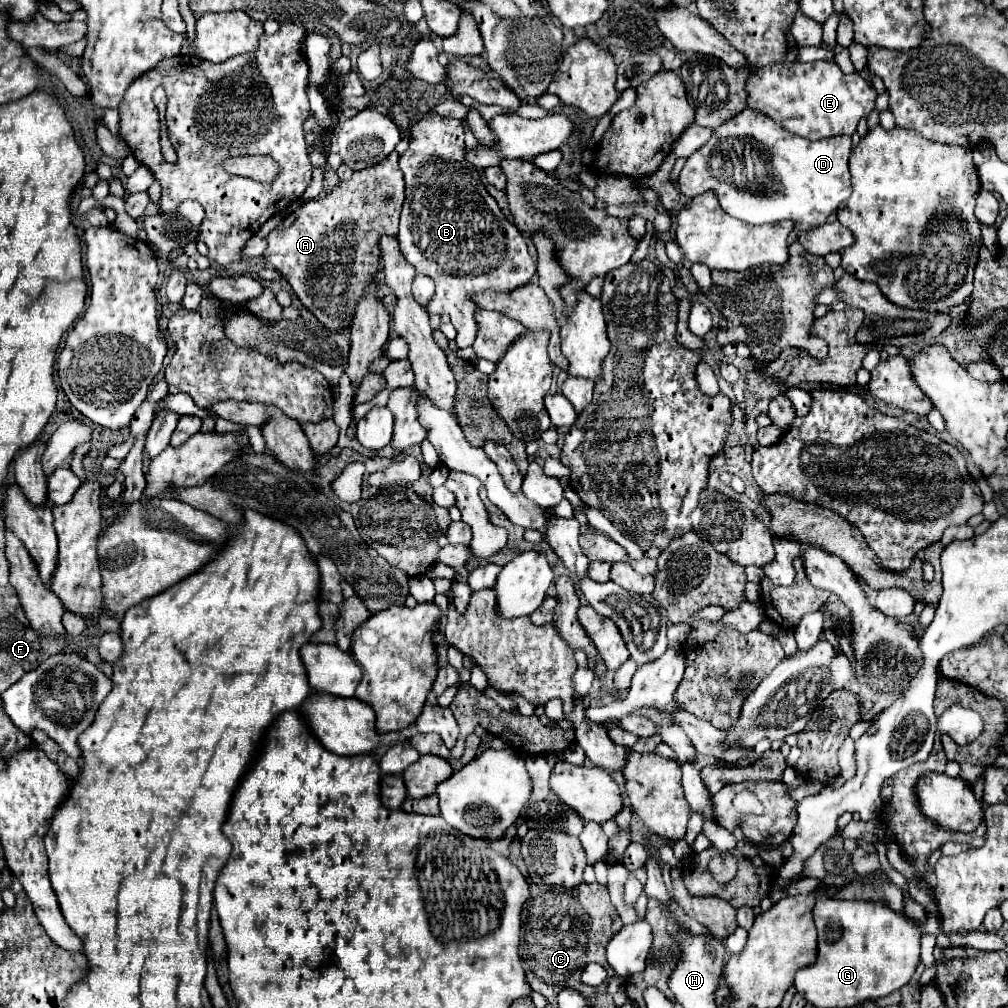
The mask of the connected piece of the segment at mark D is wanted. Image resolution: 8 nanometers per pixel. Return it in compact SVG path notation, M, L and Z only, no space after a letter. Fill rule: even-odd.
M745 108L741 114L719 126L711 140L687 158L687 164L679 174L679 190L689 198L713 190L729 216L749 224L769 224L789 218L795 224L795 232L811 230L825 224L827 216L851 196L851 174L847 164L849 154L851 136L811 142L807 138L799 138L797 134L787 134L771 118ZM737 146L743 146L743 150L763 150L765 156L771 158L775 180L767 186L767 192L751 192L735 186L733 178L737 166Z

